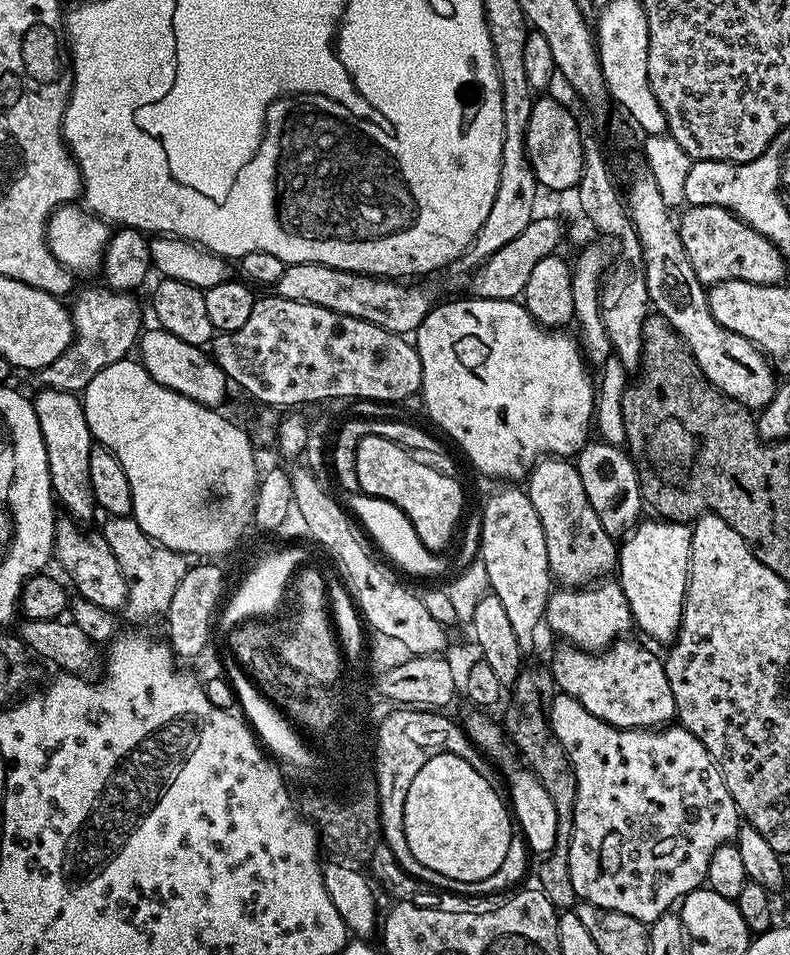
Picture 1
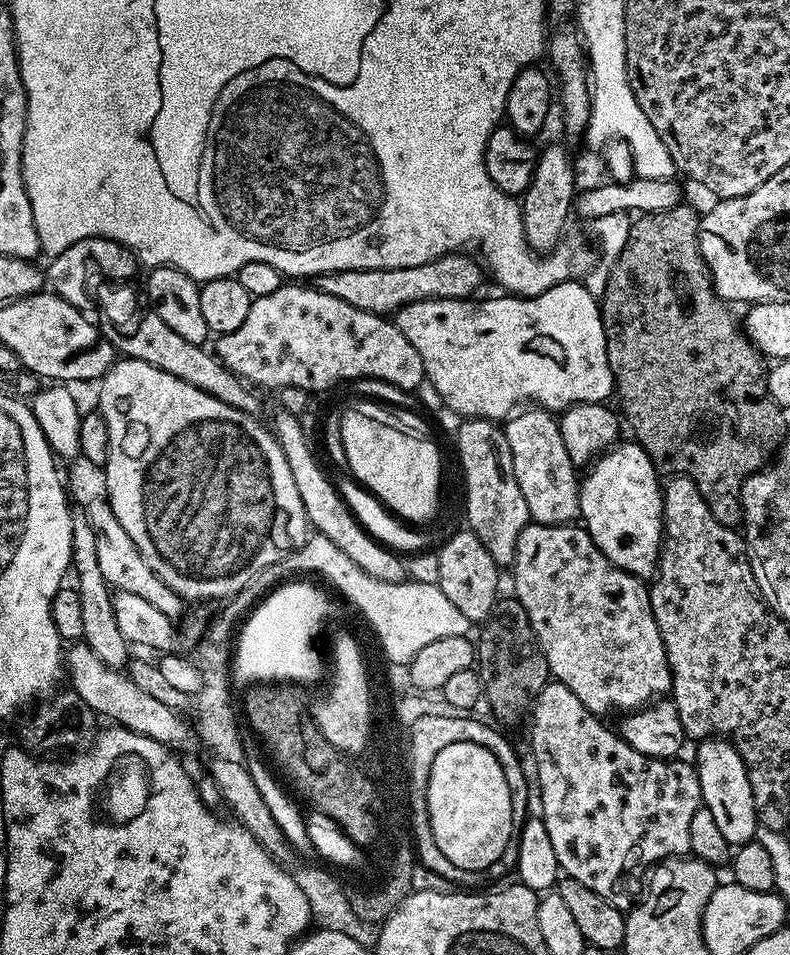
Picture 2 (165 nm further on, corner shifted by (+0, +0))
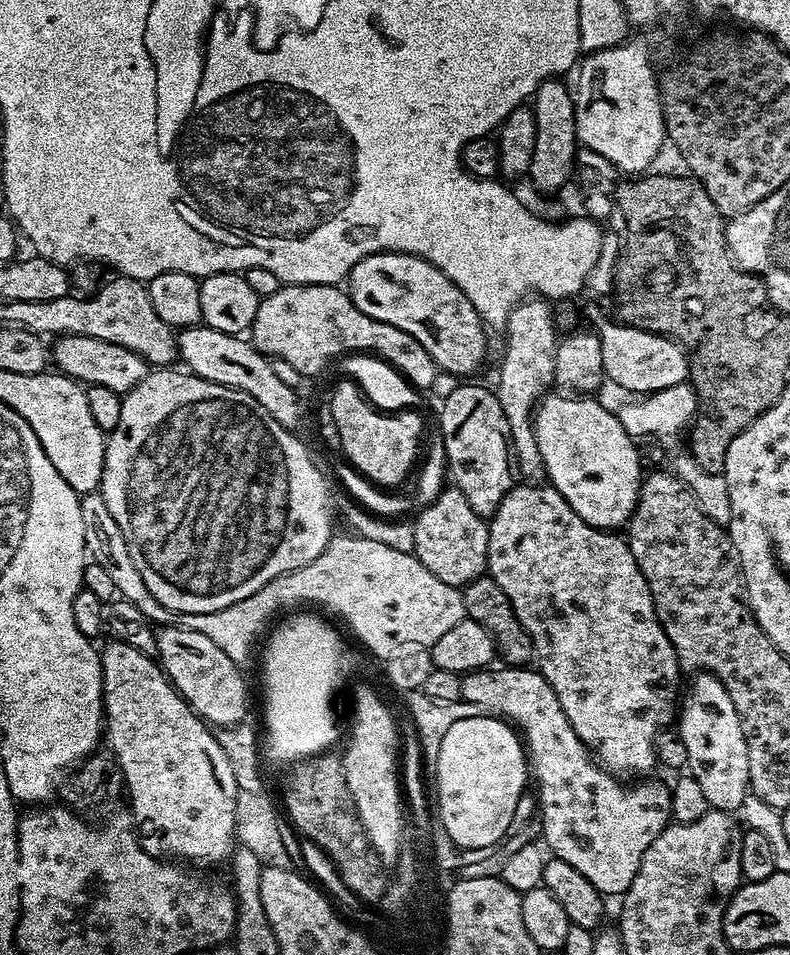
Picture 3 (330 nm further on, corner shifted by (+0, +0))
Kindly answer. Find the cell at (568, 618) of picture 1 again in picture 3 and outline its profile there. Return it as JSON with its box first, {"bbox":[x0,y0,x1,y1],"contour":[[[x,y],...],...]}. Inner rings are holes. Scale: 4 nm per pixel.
{"bbox":[487,482,682,774],"contour":[[[520,482],[511,488],[502,498],[498,510],[488,520],[488,571],[487,575],[492,577],[498,586],[510,598],[510,606],[514,606],[514,614],[518,622],[530,634],[532,639],[532,650],[535,659],[540,659],[538,671],[544,675],[546,682],[558,694],[558,702],[562,702],[562,710],[566,718],[570,718],[570,726],[574,726],[574,734],[592,753],[597,764],[607,768],[613,774],[620,772],[640,772],[636,774],[648,774],[652,767],[657,767],[658,757],[656,755],[656,737],[669,727],[668,724],[677,719],[678,716],[678,693],[680,688],[680,676],[682,669],[674,646],[670,646],[670,638],[662,630],[662,626],[656,617],[654,602],[650,594],[650,586],[646,586],[646,578],[642,578],[642,570],[638,570],[638,562],[634,562],[634,554],[630,554],[627,539],[623,535],[612,530],[595,528],[590,526],[558,494],[558,490],[551,486],[541,486],[536,482]]]}

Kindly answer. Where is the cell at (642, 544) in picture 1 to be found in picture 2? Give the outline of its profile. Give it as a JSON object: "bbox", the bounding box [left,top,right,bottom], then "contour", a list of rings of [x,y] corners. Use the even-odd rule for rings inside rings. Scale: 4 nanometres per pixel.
{"bbox":[580,442,664,578],"contour":[[[635,442],[617,443],[608,449],[583,473],[580,480],[580,515],[583,527],[588,529],[590,538],[622,570],[641,578],[652,578],[660,562],[660,545],[664,543],[664,494],[658,469],[652,465],[652,459],[646,450]]]}

